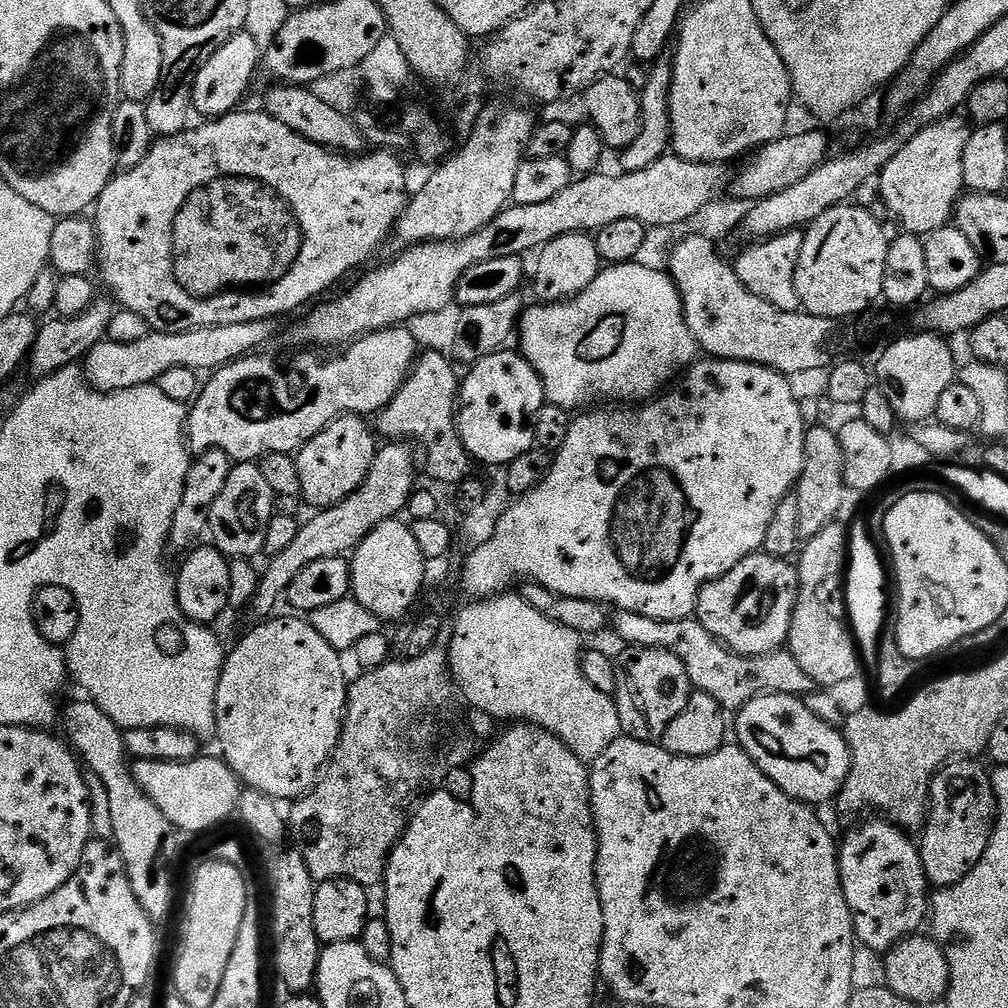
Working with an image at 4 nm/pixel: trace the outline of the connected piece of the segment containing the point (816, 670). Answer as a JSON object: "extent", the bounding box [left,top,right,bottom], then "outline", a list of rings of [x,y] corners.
{"extent":[787,522,862,686],"outline":[[[840,522],[826,525],[814,538],[803,541],[796,573],[800,589],[788,631],[787,651],[818,686],[831,686],[857,675],[862,668],[856,637],[850,627],[846,603],[846,569],[850,532]]]}

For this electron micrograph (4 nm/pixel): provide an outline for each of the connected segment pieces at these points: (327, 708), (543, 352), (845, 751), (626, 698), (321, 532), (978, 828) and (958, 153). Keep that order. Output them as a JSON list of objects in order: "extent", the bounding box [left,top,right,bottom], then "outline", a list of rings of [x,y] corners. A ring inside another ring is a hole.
[{"extent":[215,614,350,801],"outline":[[[288,614],[292,616],[284,616],[281,620],[277,618],[268,618],[257,628],[252,628],[240,641],[236,644],[236,649],[227,653],[224,668],[220,671],[218,678],[218,690],[216,691],[216,730],[215,739],[220,739],[220,748],[222,759],[237,777],[249,789],[260,793],[261,797],[268,798],[273,796],[276,800],[295,801],[297,798],[303,797],[317,783],[318,777],[321,775],[322,769],[332,758],[332,752],[336,748],[336,743],[340,740],[340,732],[344,729],[344,714],[348,707],[348,689],[350,687],[349,677],[344,677],[344,664],[341,653],[334,650],[334,646],[330,646],[330,642],[326,642],[326,638],[322,638],[322,634],[318,634],[318,630],[314,630],[314,626],[308,623],[307,619],[301,618],[296,614]]]},{"extent":[518,262,698,410],"outline":[[[637,262],[630,264],[614,264],[605,267],[596,275],[594,282],[590,282],[590,286],[586,286],[586,290],[579,292],[578,295],[572,297],[570,300],[558,300],[548,303],[536,302],[533,308],[532,305],[525,307],[518,325],[518,340],[519,336],[519,351],[530,362],[530,366],[533,370],[540,375],[540,380],[544,384],[544,395],[547,403],[557,404],[559,408],[567,408],[569,410],[575,410],[575,408],[580,408],[576,410],[584,410],[589,406],[599,405],[596,404],[599,400],[616,400],[612,402],[632,402],[628,400],[640,400],[636,402],[647,401],[649,398],[655,397],[657,393],[661,391],[659,388],[662,387],[667,380],[674,379],[676,375],[677,379],[698,356],[696,339],[694,338],[694,334],[690,334],[688,323],[684,317],[684,303],[680,300],[680,292],[676,289],[676,284],[672,281],[671,275],[664,270],[647,269]]]},{"extent":[734,696,852,806],"outline":[[[756,696],[745,708],[739,709],[735,716],[734,736],[736,732],[740,739],[737,740],[739,747],[787,796],[809,806],[824,804],[827,800],[835,801],[839,797],[840,787],[852,769],[852,751],[848,748],[845,733],[839,727],[815,717],[804,705],[803,699],[794,696]]]},{"extent":[614,646,694,741],"outline":[[[628,646],[623,650],[625,652],[621,656],[615,657],[616,694],[614,697],[623,735],[633,736],[636,740],[659,741],[664,735],[666,726],[670,726],[670,722],[674,722],[674,718],[678,718],[678,714],[686,710],[686,702],[694,691],[692,680],[686,674],[686,666],[682,666],[680,659],[664,648]]]},{"extent":[250,442,418,618],"outline":[[[388,442],[385,445],[385,448],[383,445],[377,451],[362,486],[358,486],[358,490],[354,490],[354,494],[350,494],[341,504],[335,504],[333,508],[317,511],[313,520],[307,521],[305,519],[298,530],[298,538],[294,538],[292,545],[288,549],[282,550],[282,554],[273,556],[267,561],[268,565],[262,568],[260,572],[260,585],[250,605],[250,612],[260,616],[256,618],[268,618],[275,613],[272,611],[275,610],[276,603],[279,600],[281,603],[288,595],[290,582],[294,582],[294,578],[298,578],[298,574],[302,574],[302,570],[306,570],[306,566],[310,566],[310,562],[318,562],[318,558],[334,558],[335,556],[344,556],[351,553],[382,522],[397,519],[407,509],[408,499],[412,496],[418,484],[418,481],[416,481],[416,472],[418,476],[417,457],[416,460],[412,457],[411,450],[413,451],[413,449],[407,443]]]},{"extent":[918,758,998,889],"outline":[[[956,758],[944,765],[932,778],[930,785],[930,807],[928,822],[922,829],[924,837],[918,840],[920,857],[924,863],[924,873],[933,889],[949,888],[966,878],[974,866],[986,854],[986,846],[992,840],[992,829],[996,822],[998,809],[996,796],[992,793],[989,773],[983,772],[972,758]]]},{"extent":[878,114,972,234],"outline":[[[953,114],[926,126],[880,171],[878,185],[884,204],[904,223],[908,234],[927,234],[945,227],[953,219],[956,205],[965,191],[962,154],[970,142],[972,128],[963,115]]]}]

